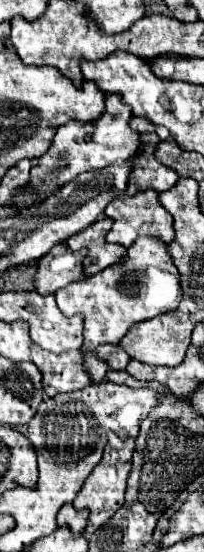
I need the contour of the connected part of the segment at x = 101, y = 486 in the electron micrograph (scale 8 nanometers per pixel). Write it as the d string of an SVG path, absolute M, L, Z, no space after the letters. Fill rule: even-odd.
M114 432L108 434L108 442L106 442L104 456L102 456L100 464L92 470L92 474L84 482L82 490L78 492L76 500L72 502L72 506L76 510L80 510L80 508L90 510L90 520L88 520L88 528L86 528L88 532L94 532L98 526L102 526L106 520L110 520L116 514L116 510L124 504L126 480L128 480L128 474L132 468L132 452L134 452L134 440L132 438L120 438Z

